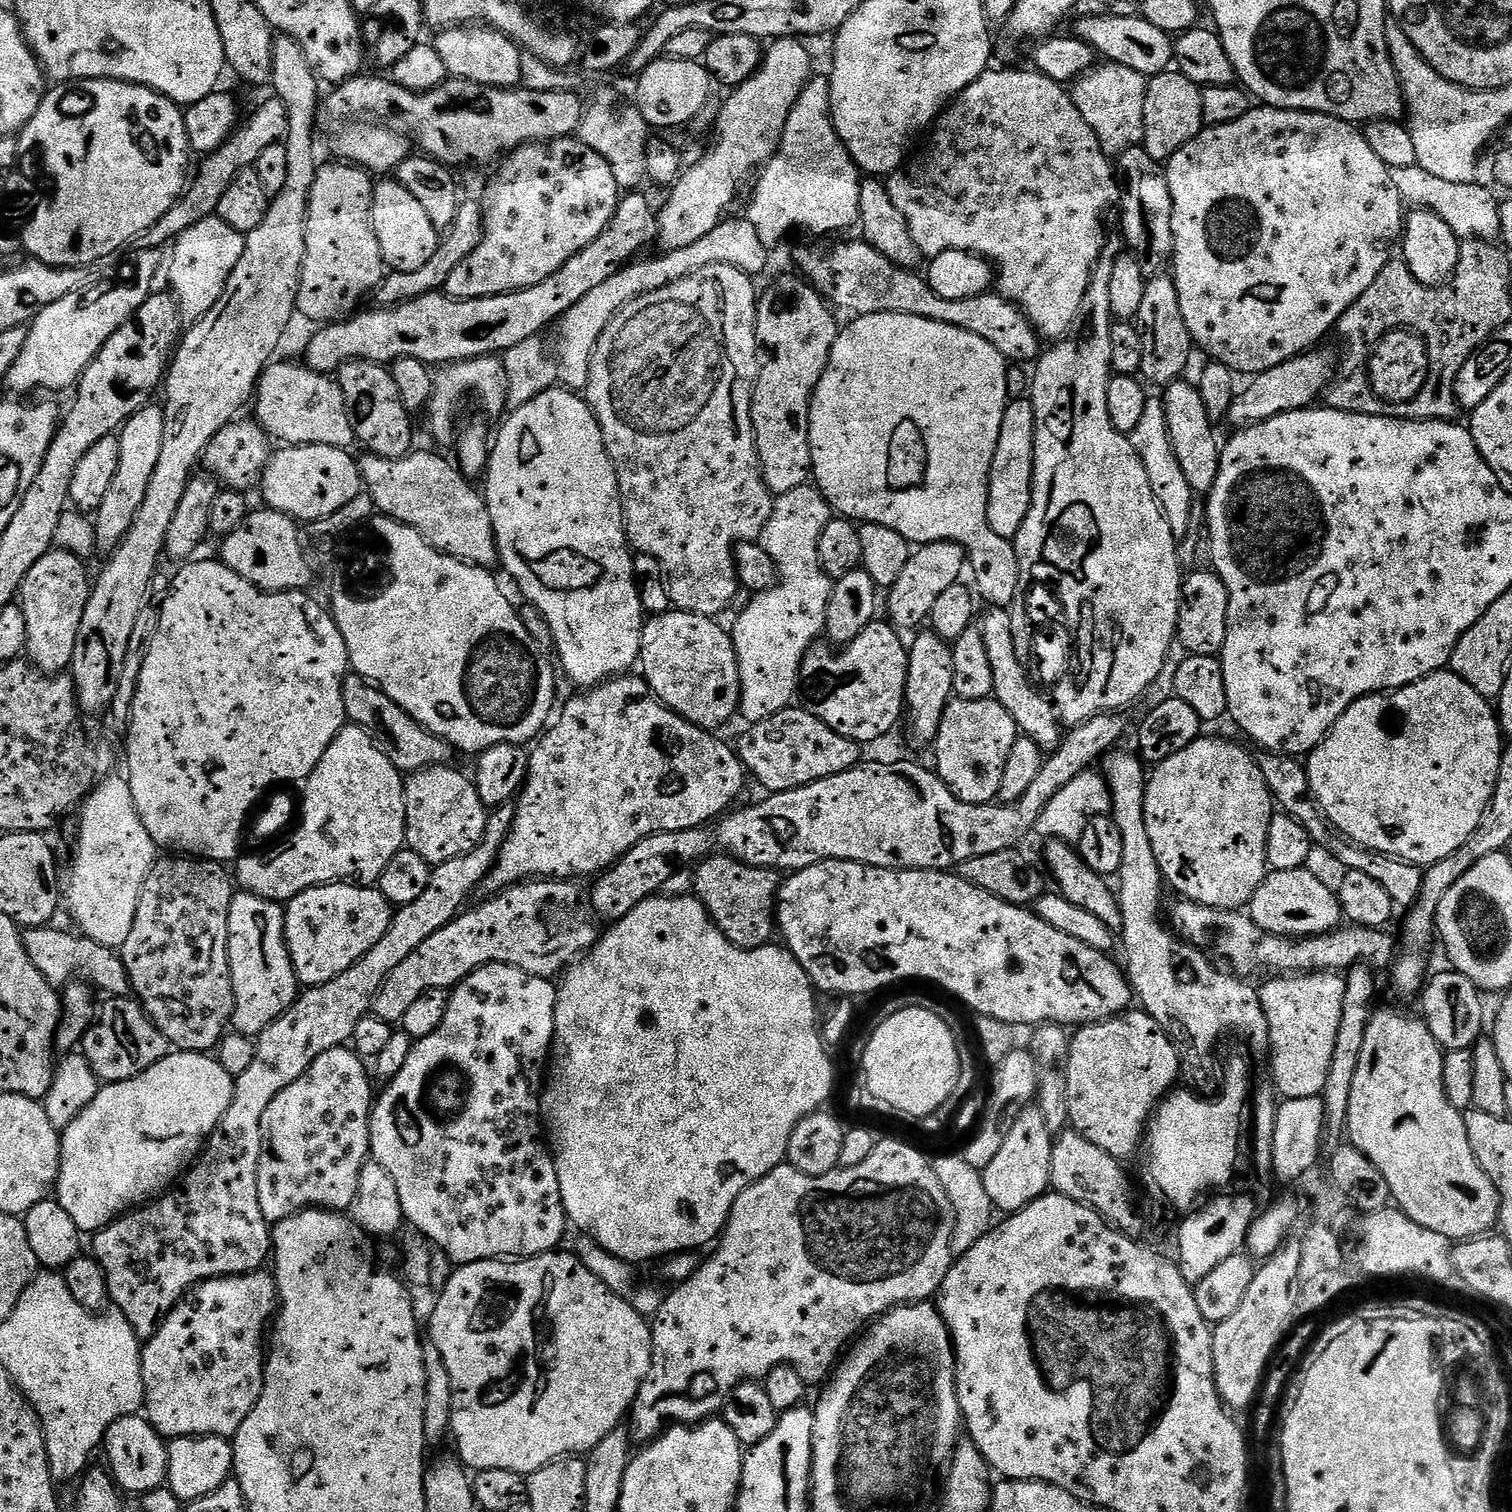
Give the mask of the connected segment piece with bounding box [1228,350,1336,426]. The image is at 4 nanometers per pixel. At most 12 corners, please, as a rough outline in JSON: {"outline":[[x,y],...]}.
{"outline":[[1309,350],[1251,377],[1228,420],[1257,424],[1317,403],[1335,375]]}

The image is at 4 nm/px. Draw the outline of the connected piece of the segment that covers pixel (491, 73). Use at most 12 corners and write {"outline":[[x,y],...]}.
{"outline":[[487,26],[435,33],[449,77],[520,81],[521,49]]}

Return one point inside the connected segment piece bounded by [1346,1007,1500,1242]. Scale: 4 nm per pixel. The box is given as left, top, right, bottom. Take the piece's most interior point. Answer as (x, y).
(1399, 1116)

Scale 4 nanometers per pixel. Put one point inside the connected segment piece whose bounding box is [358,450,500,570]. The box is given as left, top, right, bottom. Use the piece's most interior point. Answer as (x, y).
(421, 490)

